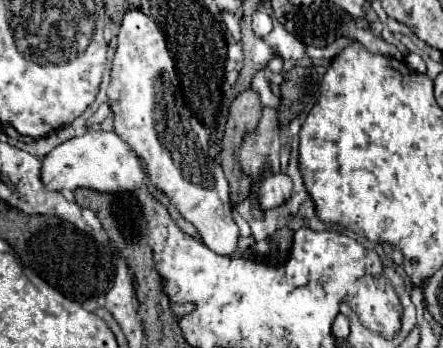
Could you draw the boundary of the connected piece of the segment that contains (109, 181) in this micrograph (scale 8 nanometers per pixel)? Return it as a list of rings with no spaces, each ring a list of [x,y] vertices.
[[[89,129],[81,137],[69,139],[55,149],[51,149],[41,159],[41,179],[47,189],[53,191],[75,191],[77,187],[89,187],[95,191],[143,191],[145,189],[145,173],[141,169],[139,157],[131,151],[131,147],[119,139],[113,131],[93,131]]]

